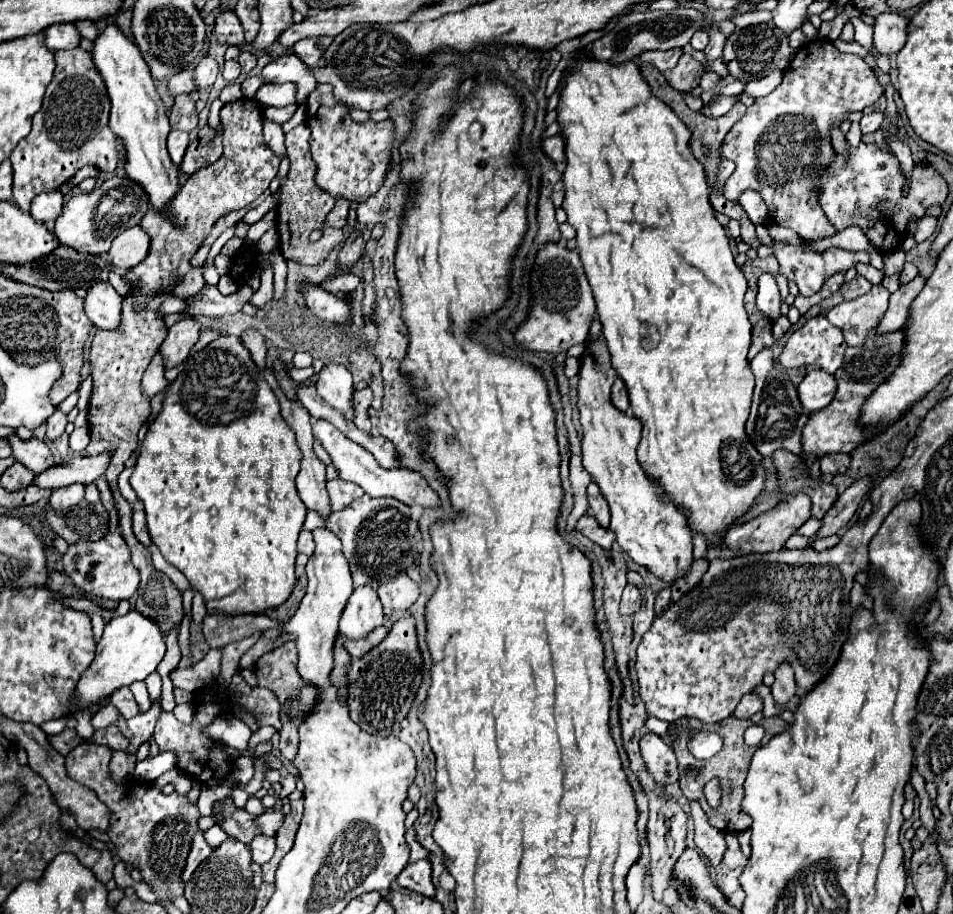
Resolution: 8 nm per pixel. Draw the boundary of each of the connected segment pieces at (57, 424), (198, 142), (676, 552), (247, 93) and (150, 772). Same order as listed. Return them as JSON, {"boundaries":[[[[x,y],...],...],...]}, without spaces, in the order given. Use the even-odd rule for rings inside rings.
{"boundaries":[[[[56,411],[48,421],[46,421],[46,425],[48,425],[48,429],[46,429],[46,437],[50,439],[50,441],[56,441],[62,433],[64,433],[64,427],[66,427],[66,423],[68,423],[68,419],[66,419],[66,413],[62,413],[62,411]]],[[[212,127],[200,129],[198,137],[188,145],[180,171],[184,175],[194,175],[200,167],[208,167],[218,161],[222,155],[222,133],[216,133]]],[[[604,339],[596,343],[586,341],[586,349],[582,355],[582,369],[578,377],[580,377],[578,409],[580,409],[580,423],[582,423],[582,455],[584,455],[582,463],[584,463],[584,469],[592,475],[592,481],[602,489],[604,499],[610,503],[610,513],[612,513],[610,529],[616,533],[616,541],[622,547],[622,551],[628,553],[634,563],[646,567],[664,583],[674,583],[676,579],[684,577],[688,573],[688,567],[692,565],[692,535],[690,535],[684,515],[680,515],[672,503],[664,503],[658,499],[656,485],[644,475],[636,459],[642,423],[636,417],[618,411],[610,401],[610,389],[616,379],[616,371],[610,365],[610,353],[606,349]]],[[[252,76],[247,78],[242,84],[241,89],[243,96],[248,99],[255,97],[257,90],[264,84],[262,77]]],[[[172,751],[160,753],[154,757],[146,758],[135,766],[134,778],[146,782],[154,781],[165,772],[175,767],[176,754]]]]}

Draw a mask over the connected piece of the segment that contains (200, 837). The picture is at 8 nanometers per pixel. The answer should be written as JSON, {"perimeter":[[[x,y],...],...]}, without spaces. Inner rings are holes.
{"perimeter":[[[198,831],[194,837],[192,837],[192,851],[188,855],[188,863],[184,865],[184,881],[190,881],[194,869],[212,853],[212,849],[208,847],[208,843],[204,841],[204,833]]]}

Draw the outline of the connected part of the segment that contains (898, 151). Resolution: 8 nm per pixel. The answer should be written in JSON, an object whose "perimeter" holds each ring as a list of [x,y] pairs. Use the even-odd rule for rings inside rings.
{"perimeter":[[[890,139],[888,145],[890,145],[890,151],[898,157],[904,173],[910,173],[912,167],[914,167],[914,161],[912,161],[912,153],[910,153],[908,145],[904,141],[900,141],[900,139]]]}

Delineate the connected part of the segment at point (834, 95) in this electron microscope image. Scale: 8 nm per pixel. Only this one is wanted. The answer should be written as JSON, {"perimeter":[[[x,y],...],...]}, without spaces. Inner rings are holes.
{"perimeter":[[[814,39],[814,43],[804,45],[796,51],[788,69],[784,71],[782,83],[766,97],[756,99],[752,107],[746,109],[744,117],[734,123],[732,131],[728,131],[722,155],[736,163],[736,171],[728,177],[724,185],[724,197],[730,201],[738,201],[740,193],[752,189],[762,195],[770,217],[776,225],[794,229],[802,239],[826,239],[832,237],[834,227],[828,223],[824,211],[818,205],[814,185],[818,183],[824,169],[832,163],[834,147],[830,143],[828,127],[840,125],[850,111],[862,111],[874,105],[884,95],[884,87],[876,81],[872,69],[858,55],[840,53],[830,41]]]}

